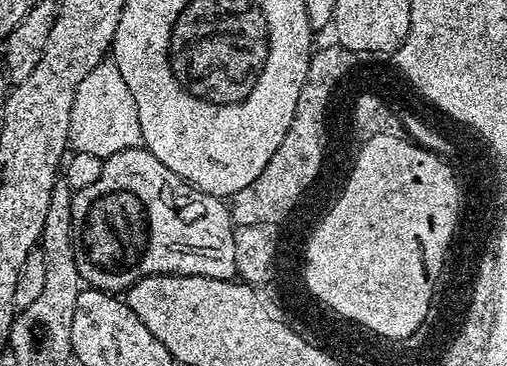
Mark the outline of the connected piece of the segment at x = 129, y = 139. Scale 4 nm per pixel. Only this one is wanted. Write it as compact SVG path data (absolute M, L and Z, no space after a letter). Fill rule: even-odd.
M104 60L80 80L80 88L76 88L76 100L72 104L72 120L70 121L70 146L77 152L92 152L92 156L100 156L104 160L111 154L142 146L140 132L140 116L136 112L136 100L132 100L132 91L124 84L124 76L120 76L120 68L116 68L113 60Z

